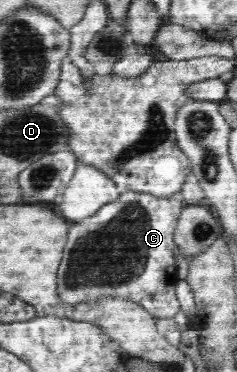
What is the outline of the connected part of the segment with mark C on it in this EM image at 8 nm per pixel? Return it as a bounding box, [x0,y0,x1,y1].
[57,188,188,319]

